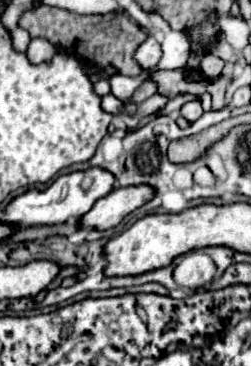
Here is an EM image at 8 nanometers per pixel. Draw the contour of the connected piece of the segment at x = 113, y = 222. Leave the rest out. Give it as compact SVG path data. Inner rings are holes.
M116 187L106 197L98 199L94 207L78 219L80 229L92 227L96 231L116 227L128 213L152 199L152 187Z

